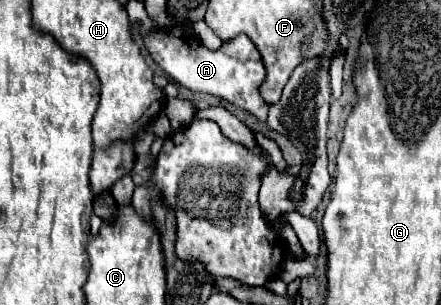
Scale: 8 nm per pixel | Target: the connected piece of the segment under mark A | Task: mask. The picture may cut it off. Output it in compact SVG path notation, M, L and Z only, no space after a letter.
M174 26L150 32L144 38L144 46L150 50L152 58L158 62L158 66L166 72L170 80L178 82L180 86L192 92L206 92L218 96L242 110L252 112L256 118L266 120L270 106L260 96L260 86L266 78L266 68L258 48L246 34L224 42L218 50L208 50L202 48L192 28L182 26L180 30L180 26Z

